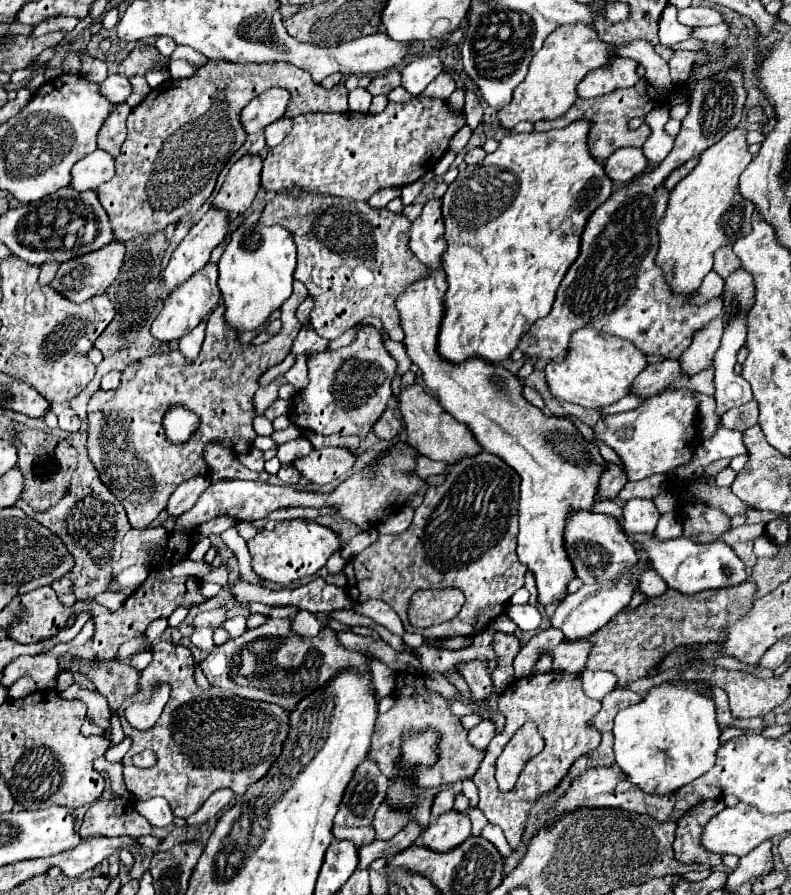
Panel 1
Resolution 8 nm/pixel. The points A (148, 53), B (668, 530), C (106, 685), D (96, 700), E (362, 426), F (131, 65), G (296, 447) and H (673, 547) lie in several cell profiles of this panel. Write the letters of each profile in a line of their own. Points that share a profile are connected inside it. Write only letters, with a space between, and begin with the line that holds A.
A F
B
C
D
E
G
H

